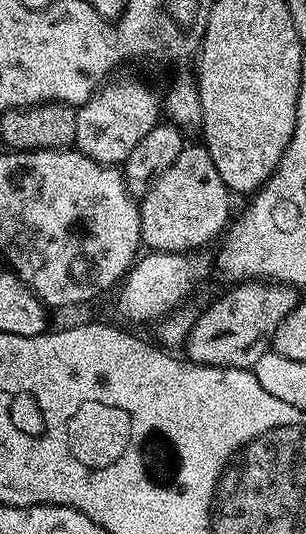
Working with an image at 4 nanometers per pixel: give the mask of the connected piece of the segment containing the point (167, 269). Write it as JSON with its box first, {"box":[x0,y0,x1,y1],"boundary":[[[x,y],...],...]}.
{"box":[115,251,199,325],"boundary":[[[147,251],[136,260],[118,286],[115,309],[127,321],[139,325],[142,321],[158,322],[184,304],[199,281],[199,265],[186,253],[156,253]]]}

